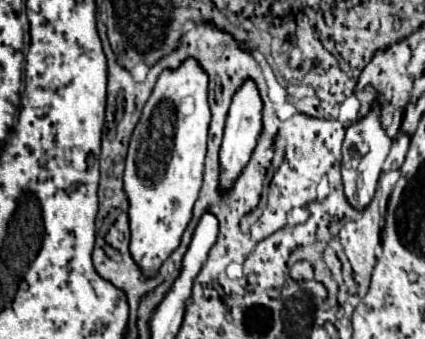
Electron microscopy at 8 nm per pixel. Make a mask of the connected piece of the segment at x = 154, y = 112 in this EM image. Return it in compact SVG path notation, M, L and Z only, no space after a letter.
M195 57L177 69L165 69L143 107L141 119L129 143L125 163L125 193L129 197L129 250L145 275L155 275L162 263L179 247L181 235L191 221L193 203L203 181L207 131L211 121L209 77Z

